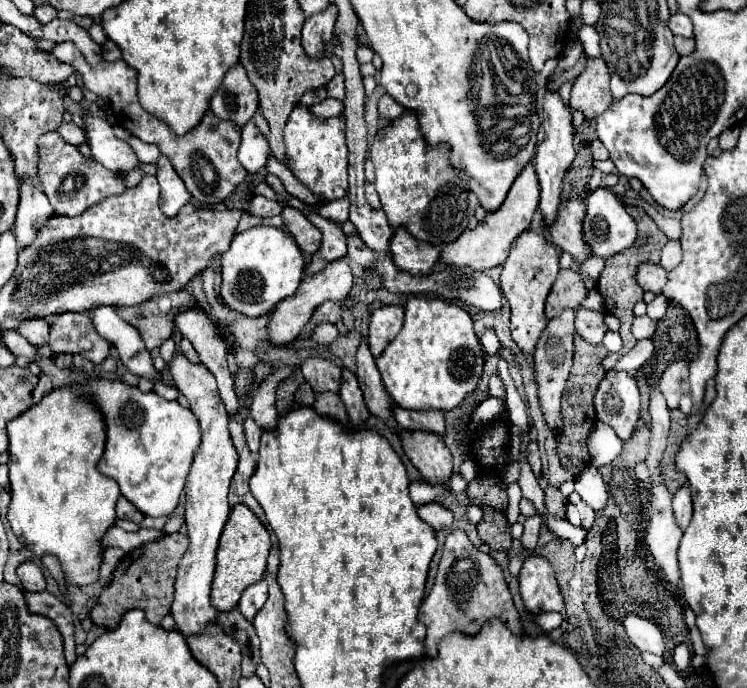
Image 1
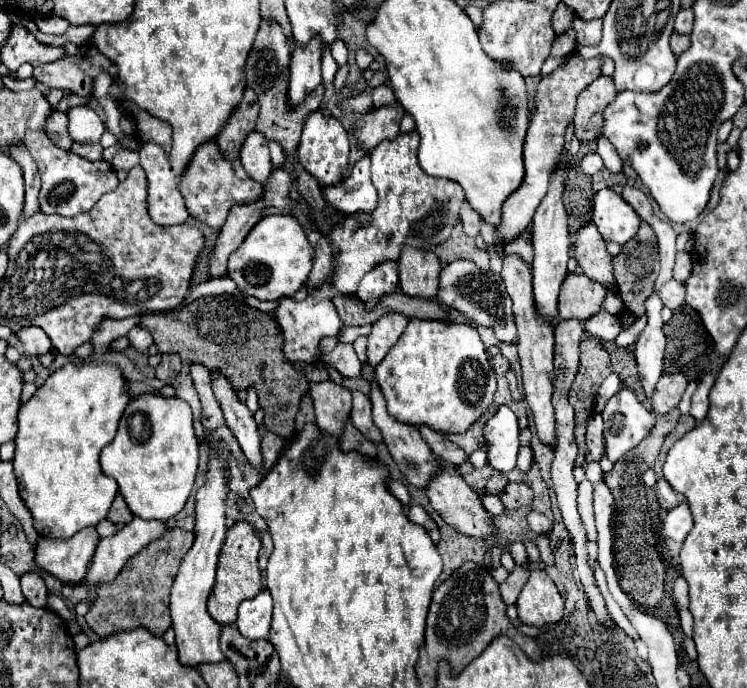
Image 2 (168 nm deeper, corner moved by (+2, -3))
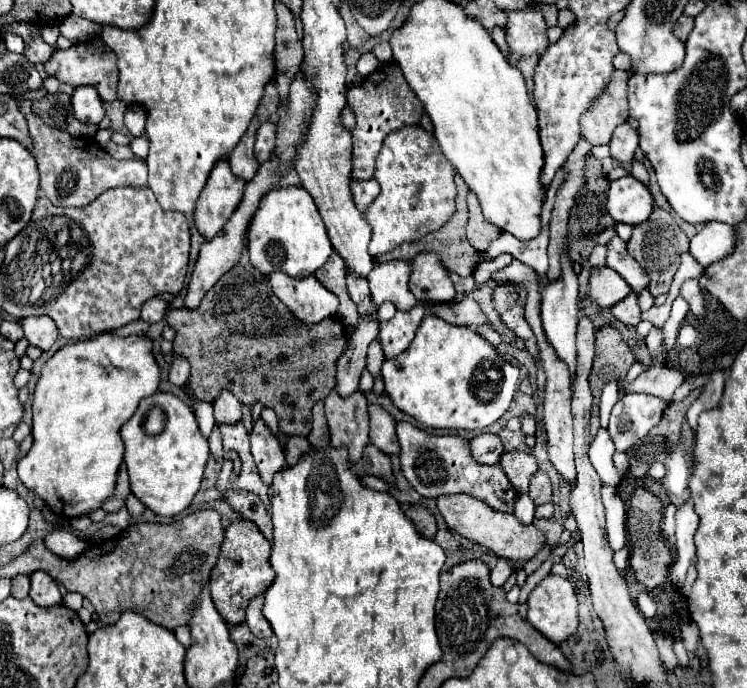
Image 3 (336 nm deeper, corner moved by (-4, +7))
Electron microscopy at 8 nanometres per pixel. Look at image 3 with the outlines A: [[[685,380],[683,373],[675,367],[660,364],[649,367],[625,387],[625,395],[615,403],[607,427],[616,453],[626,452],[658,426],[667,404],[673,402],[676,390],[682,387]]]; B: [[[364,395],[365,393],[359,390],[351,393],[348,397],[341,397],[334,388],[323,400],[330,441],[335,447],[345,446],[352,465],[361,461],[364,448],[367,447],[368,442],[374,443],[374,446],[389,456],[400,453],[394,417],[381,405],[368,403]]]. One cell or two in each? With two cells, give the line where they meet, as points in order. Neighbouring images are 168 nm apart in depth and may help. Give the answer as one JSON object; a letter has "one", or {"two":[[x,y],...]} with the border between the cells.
{"A":{"two":[[625,392],[652,394],[658,396],[666,404]]},"B":{"two":[[369,403],[366,408],[368,414],[368,437],[370,441]]}}

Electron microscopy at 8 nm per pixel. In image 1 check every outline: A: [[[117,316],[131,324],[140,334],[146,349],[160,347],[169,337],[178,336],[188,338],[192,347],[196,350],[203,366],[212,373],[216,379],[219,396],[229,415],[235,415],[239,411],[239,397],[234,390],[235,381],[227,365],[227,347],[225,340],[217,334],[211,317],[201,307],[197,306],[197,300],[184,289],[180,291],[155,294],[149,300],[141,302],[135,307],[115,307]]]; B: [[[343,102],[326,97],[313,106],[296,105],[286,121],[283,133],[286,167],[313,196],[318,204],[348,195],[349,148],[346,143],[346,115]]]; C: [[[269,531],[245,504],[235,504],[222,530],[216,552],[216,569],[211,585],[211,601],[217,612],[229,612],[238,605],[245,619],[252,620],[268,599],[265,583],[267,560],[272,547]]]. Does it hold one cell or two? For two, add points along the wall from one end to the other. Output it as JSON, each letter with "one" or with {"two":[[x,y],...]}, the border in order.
{"A":{"two":[[196,306],[188,306],[174,316],[174,328],[177,333]]},"B":{"two":[[307,107],[319,119],[343,113]]},"C":{"two":[[264,577],[262,576],[250,584],[240,594],[238,604]]}}

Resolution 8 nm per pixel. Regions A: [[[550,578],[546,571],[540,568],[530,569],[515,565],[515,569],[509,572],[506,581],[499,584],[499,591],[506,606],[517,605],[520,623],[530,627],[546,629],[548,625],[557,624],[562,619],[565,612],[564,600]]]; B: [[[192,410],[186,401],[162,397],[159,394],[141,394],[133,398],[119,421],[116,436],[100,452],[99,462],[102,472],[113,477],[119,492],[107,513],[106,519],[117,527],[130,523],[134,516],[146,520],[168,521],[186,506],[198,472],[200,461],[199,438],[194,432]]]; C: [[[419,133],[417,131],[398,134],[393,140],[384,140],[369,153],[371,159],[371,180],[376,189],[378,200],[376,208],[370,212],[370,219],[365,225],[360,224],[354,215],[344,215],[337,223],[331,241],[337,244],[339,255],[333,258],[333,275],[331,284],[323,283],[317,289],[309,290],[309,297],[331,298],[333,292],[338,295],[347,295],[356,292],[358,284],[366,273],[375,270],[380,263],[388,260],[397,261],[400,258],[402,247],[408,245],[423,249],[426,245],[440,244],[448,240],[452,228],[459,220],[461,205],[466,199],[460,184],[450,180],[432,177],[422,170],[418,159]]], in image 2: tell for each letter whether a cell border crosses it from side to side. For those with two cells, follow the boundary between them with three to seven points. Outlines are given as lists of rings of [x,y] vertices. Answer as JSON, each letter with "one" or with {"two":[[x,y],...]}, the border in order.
{"A":{"two":[[530,569],[526,582],[517,595],[515,603]]},"B":{"two":[[119,491],[127,507],[134,515]]},"C":"one"}

